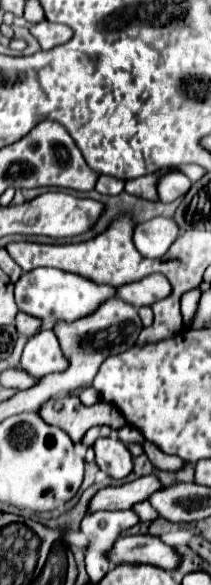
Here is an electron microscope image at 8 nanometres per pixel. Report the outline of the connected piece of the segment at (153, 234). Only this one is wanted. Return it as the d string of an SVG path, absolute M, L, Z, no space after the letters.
M152 218L134 228L132 240L144 258L160 258L178 236L178 226L170 218Z

